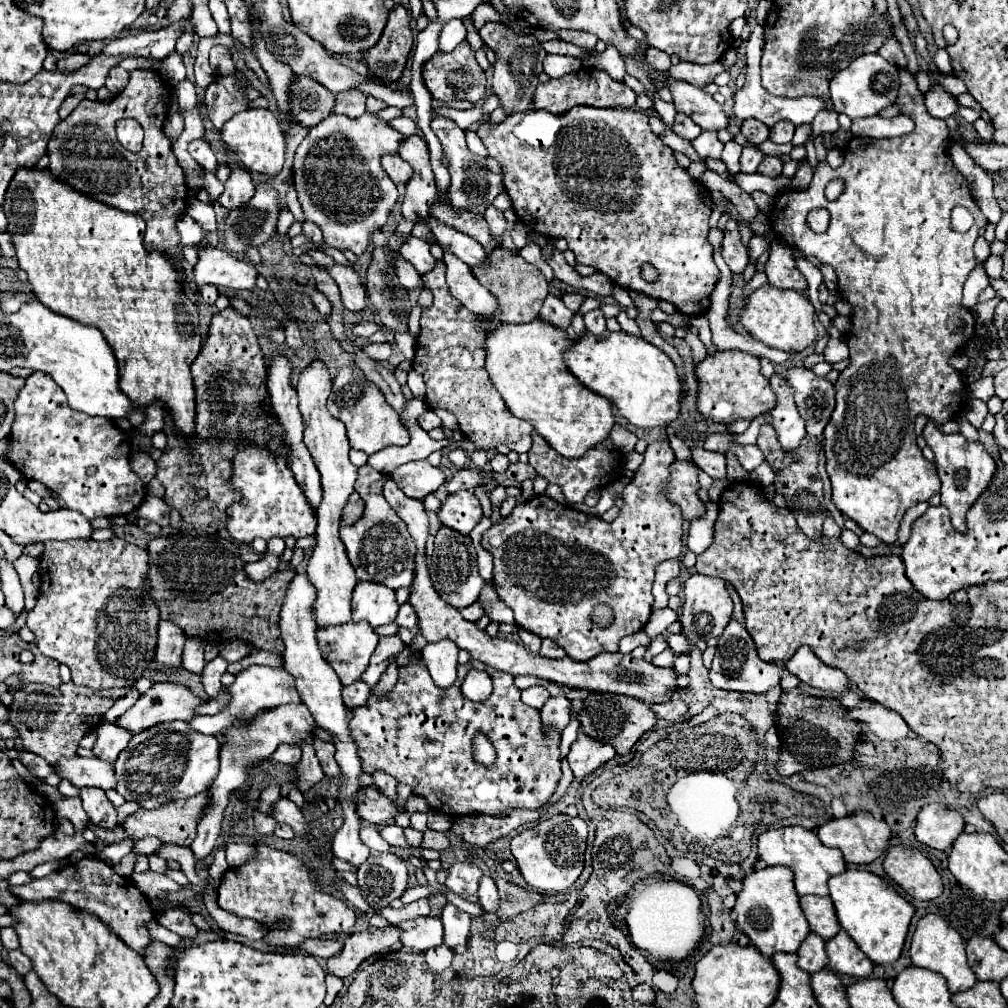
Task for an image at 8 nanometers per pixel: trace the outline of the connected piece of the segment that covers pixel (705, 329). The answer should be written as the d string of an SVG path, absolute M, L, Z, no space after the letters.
M698 315L698 317L691 317L690 322L697 329L699 339L706 344L708 355L716 353L716 345L712 343L712 334L707 318L704 315Z

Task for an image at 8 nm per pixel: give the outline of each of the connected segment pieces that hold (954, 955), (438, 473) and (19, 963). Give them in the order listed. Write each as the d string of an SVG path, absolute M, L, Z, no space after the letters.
M928 913L928 915L924 915L918 921L916 931L914 931L914 937L912 937L910 957L912 957L912 965L924 967L924 969L930 969L930 971L936 971L936 973L944 975L944 979L948 981L950 993L966 991L966 989L970 989L976 983L976 975L972 973L970 965L968 965L968 959L966 959L964 939L940 915Z
M414 461L400 465L390 473L390 477L410 499L424 499L446 481L444 471L430 465L428 461Z
M20 949L10 951L10 961L12 961L12 967L16 969L16 973L18 973L20 977L26 977L26 973L32 971L32 961L30 961Z

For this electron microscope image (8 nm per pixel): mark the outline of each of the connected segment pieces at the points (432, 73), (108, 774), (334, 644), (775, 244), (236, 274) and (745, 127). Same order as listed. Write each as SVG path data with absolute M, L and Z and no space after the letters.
M462 41L452 53L444 55L434 55L422 69L424 83L428 91L432 93L434 99L438 101L452 101L452 99L462 99L470 103L478 103L484 97L486 89L486 75L480 69L480 65L474 59L474 51L468 47L466 41Z
M96 757L92 759L60 759L52 763L52 769L56 775L62 779L70 781L76 787L98 787L98 789L112 789L114 785L114 773L112 773L112 763L100 761Z
M348 621L342 625L328 625L328 627L318 627L316 631L316 639L320 645L320 651L324 655L324 659L328 661L328 665L338 673L342 685L350 685L354 681L358 681L364 673L364 669L368 667L370 655L374 653L380 637L374 633L374 629L366 623L366 621Z
M772 241L770 247L772 247L772 255L766 263L768 283L778 289L794 289L804 293L808 285L804 275L796 269L796 263L792 261L792 249L782 241Z
M220 249L198 253L198 265L194 267L194 283L198 287L216 285L232 291L252 291L256 277L258 271L250 261L242 261Z
M746 119L746 121L742 121L740 133L746 137L748 143L752 143L752 145L760 145L762 141L768 139L770 129L768 129L764 123L756 121L756 119Z

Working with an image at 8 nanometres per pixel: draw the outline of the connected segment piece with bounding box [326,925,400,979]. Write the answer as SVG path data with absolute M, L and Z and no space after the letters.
M394 925L386 929L368 927L366 931L352 933L346 937L344 949L326 961L326 971L330 975L336 975L338 979L346 979L358 969L358 965L364 959L382 951L388 951L398 941L398 937L400 937L400 931Z

